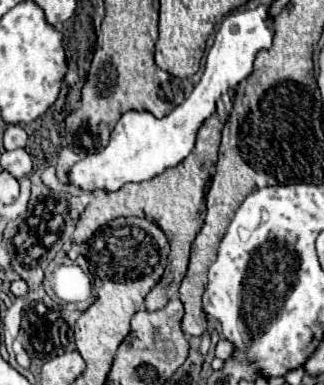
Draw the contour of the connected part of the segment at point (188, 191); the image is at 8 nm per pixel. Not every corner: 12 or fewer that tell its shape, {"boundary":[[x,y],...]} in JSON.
{"boundary":[[223,122],[199,128],[195,150],[117,192],[95,190],[75,240],[119,218],[155,222],[171,244],[147,310],[163,308],[187,272]]}

